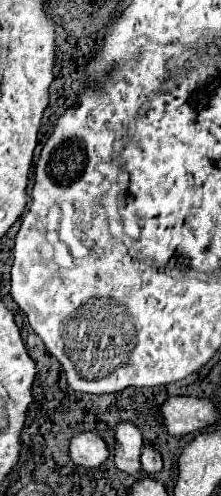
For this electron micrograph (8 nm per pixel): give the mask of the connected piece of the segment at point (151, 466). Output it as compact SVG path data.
M145 445L143 451L141 451L141 469L147 475L155 475L155 473L161 471L161 467L163 467L163 461L161 461L159 451L151 445Z

